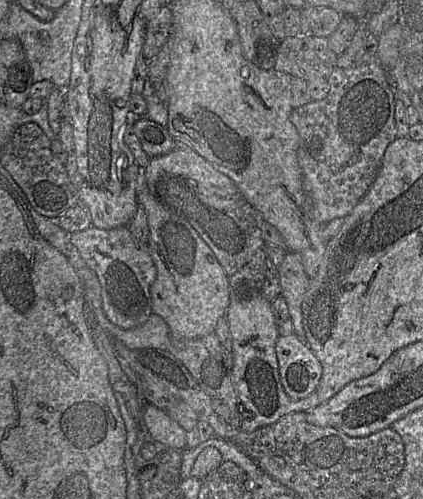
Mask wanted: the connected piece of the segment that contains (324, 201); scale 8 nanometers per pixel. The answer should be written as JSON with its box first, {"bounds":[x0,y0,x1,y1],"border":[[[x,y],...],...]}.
{"bounds":[291,18,397,224],"border":[[[368,18],[357,19],[358,28],[350,45],[332,66],[328,77],[328,95],[322,100],[311,100],[294,108],[291,113],[291,121],[300,137],[298,162],[303,174],[303,187],[311,201],[314,217],[321,224],[327,224],[336,218],[345,218],[351,213],[375,181],[387,147],[397,138],[394,116],[397,92],[378,56],[365,47],[369,32]]]}

